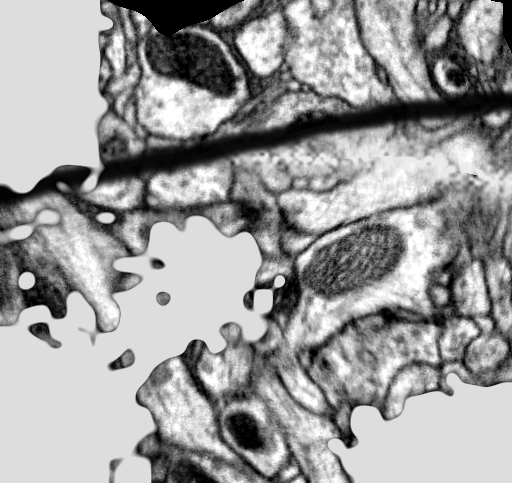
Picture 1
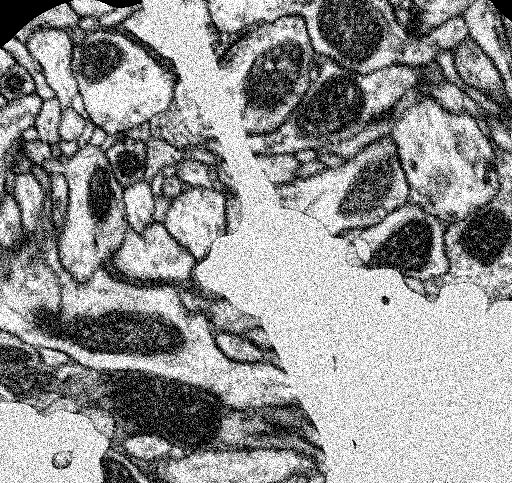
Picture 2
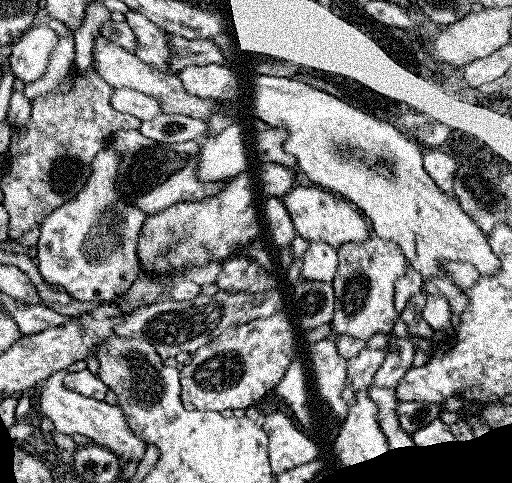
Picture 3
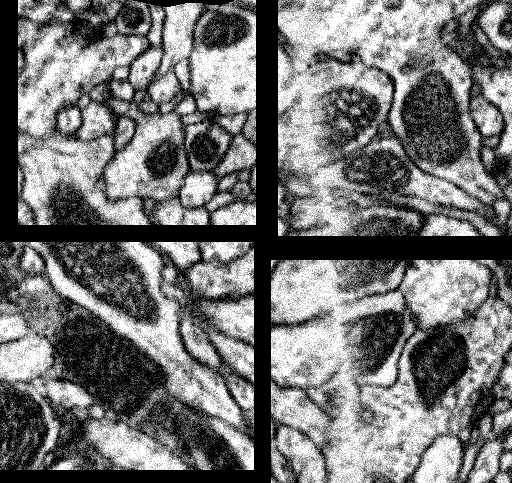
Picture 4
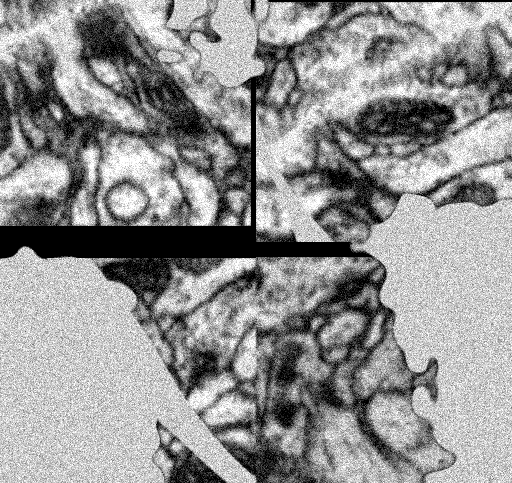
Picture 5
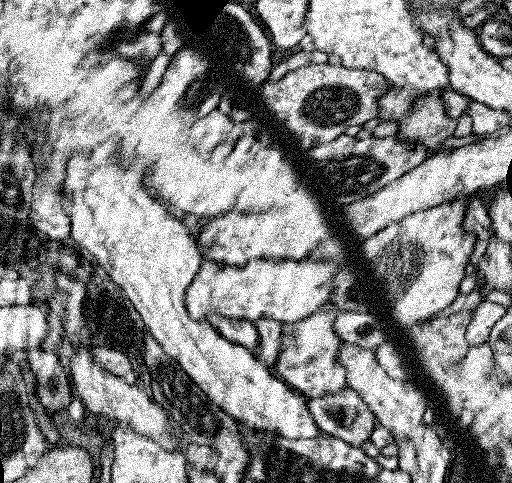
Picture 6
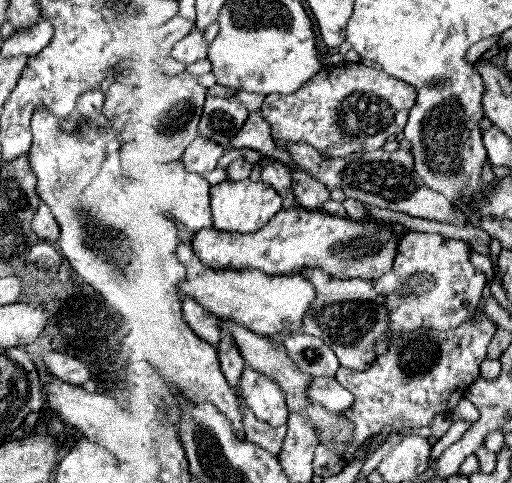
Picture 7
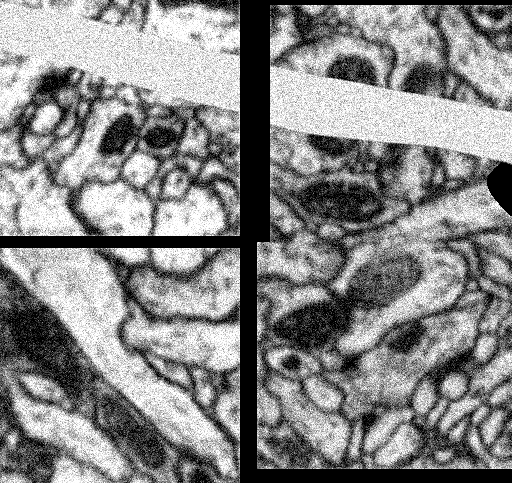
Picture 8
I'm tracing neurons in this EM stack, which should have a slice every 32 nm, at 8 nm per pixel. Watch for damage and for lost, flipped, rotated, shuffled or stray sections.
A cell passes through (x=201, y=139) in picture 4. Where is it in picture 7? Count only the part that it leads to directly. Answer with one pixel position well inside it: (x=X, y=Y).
(x=222, y=119)

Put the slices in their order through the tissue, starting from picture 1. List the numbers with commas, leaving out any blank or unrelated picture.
1, 5, 6, 8, 3, 7, 2, 4

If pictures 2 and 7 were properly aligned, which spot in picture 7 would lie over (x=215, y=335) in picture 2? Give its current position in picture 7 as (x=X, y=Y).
(x=185, y=291)

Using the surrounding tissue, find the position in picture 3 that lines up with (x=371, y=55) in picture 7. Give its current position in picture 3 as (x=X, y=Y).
(x=235, y=420)

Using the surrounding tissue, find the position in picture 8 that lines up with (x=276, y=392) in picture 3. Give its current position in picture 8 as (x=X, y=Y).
(x=303, y=36)

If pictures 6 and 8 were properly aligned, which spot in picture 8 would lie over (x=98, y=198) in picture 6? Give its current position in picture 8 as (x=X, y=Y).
(x=27, y=213)

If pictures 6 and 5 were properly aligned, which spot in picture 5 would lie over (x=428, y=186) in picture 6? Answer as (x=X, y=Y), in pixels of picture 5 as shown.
(x=493, y=141)

